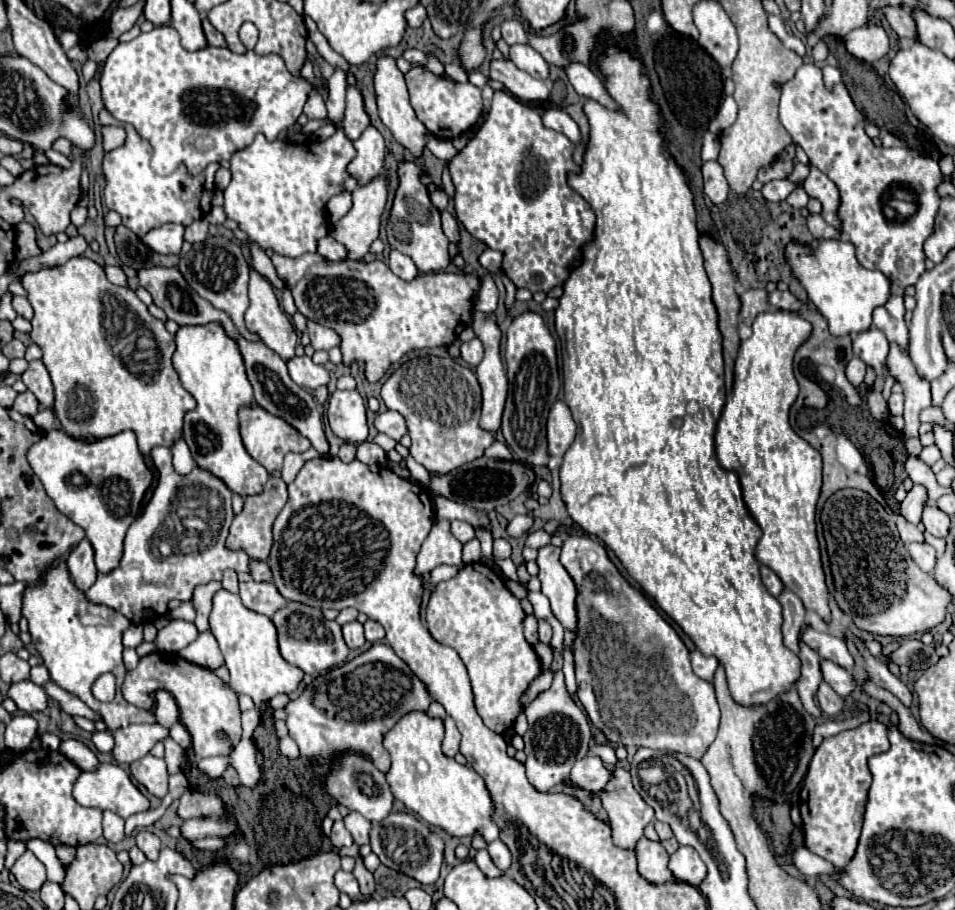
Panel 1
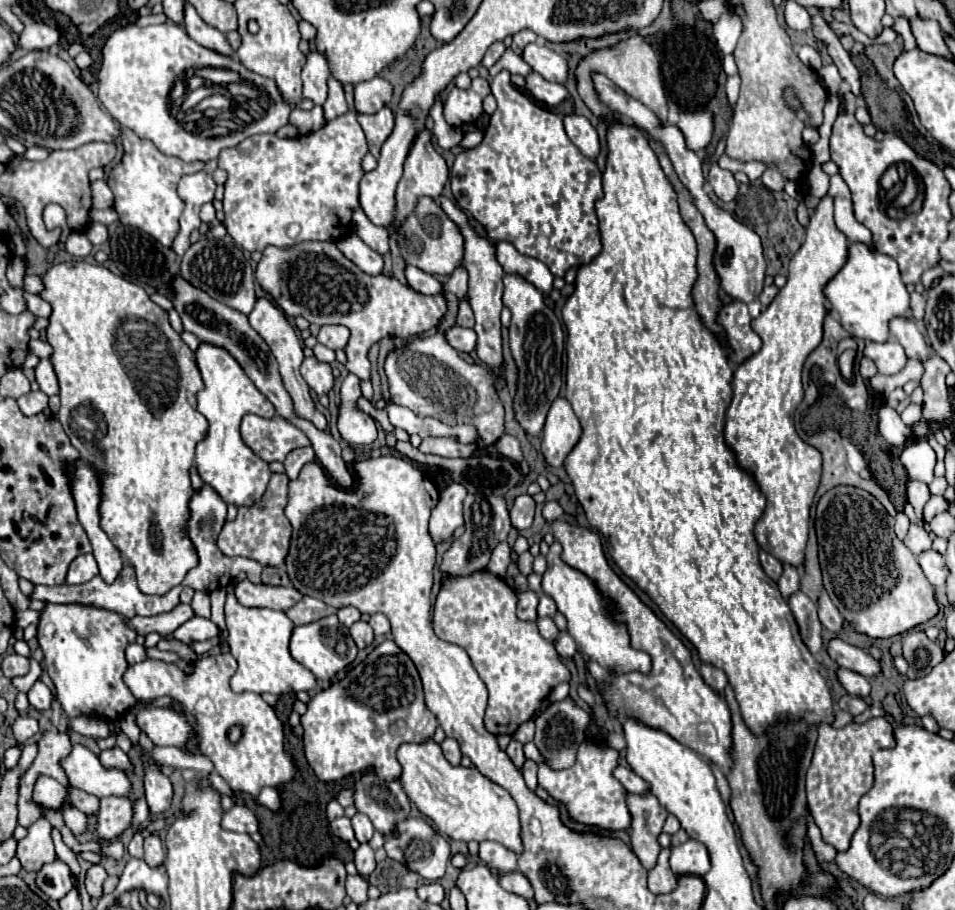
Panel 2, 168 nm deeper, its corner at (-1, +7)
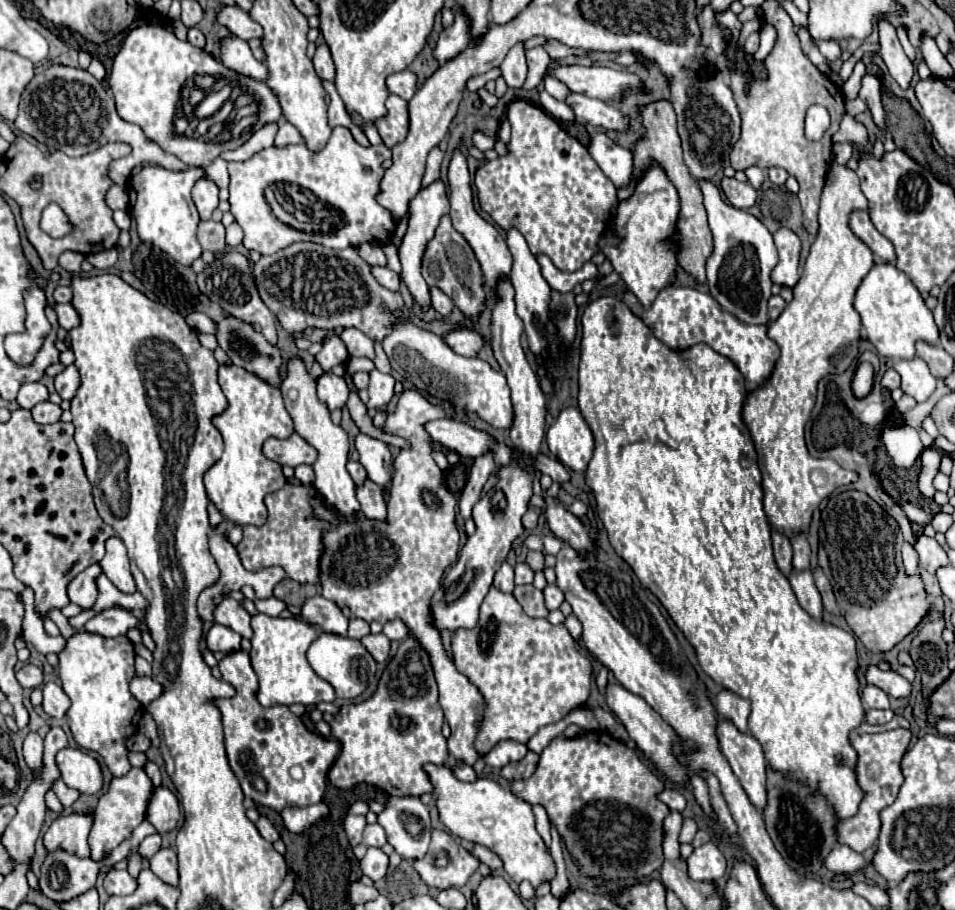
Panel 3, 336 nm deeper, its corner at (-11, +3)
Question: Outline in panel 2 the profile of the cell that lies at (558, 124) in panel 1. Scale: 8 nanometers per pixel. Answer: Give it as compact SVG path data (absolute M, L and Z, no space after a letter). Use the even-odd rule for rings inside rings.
M567 115L563 123L565 123L565 131L569 139L579 147L579 151L585 157L595 161L601 153L601 143L599 143L599 135L595 127L585 117L579 117L579 115Z

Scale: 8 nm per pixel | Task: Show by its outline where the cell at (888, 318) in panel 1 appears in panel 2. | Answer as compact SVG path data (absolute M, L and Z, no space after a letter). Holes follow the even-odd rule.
M903 319L891 321L891 335L901 343L909 359L925 361L933 355L931 345L925 341L923 333L917 329L913 319L911 321L903 321Z

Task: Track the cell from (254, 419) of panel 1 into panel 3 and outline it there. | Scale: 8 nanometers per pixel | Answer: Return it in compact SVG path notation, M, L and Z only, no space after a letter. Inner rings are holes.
M297 433L289 435L287 439L269 437L269 441L265 441L263 445L263 453L271 461L277 461L279 465L289 465L289 467L297 467L303 463L313 465L317 459L317 449L313 449L313 445L309 445Z

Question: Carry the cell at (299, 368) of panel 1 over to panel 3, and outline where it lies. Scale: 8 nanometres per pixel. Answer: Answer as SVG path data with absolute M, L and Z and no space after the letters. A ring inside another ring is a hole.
M323 373L317 379L317 395L323 403L329 405L329 409L339 409L345 405L349 397L349 389L343 377L337 377L333 373Z

